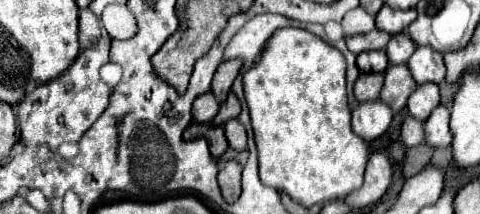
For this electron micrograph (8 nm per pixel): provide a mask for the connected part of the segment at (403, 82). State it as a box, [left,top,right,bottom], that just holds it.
[380,65,418,111]

